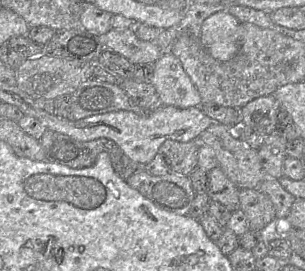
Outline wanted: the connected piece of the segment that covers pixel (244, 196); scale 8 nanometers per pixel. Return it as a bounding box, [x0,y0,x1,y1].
[239,188,275,230]

